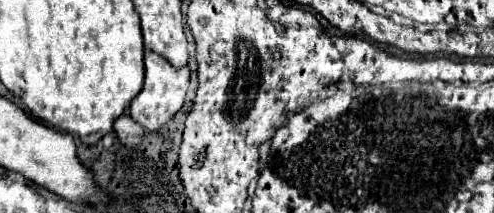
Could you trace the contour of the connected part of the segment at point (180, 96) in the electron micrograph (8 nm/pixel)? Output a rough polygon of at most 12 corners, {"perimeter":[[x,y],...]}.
{"perimeter":[[145,52],[145,84],[129,114],[157,132],[183,108],[187,66]]}

